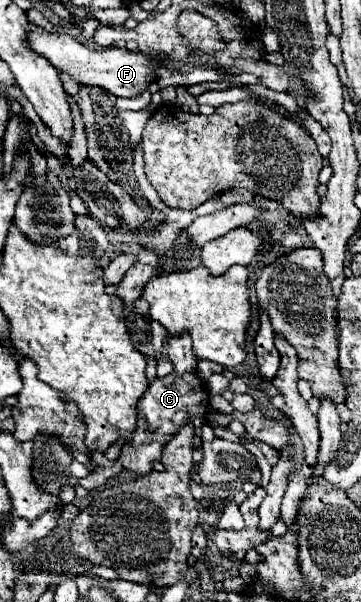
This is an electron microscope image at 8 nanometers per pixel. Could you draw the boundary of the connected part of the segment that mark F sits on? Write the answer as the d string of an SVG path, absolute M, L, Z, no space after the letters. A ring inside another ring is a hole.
M39 26L33 28L33 32L29 36L29 44L33 50L37 50L41 56L45 56L61 74L67 74L73 80L87 84L87 86L105 88L115 96L127 96L127 98L139 96L141 92L145 92L149 82L155 82L159 78L161 68L171 68L169 56L165 56L165 54L147 56L143 52L129 52L129 50L121 50L117 46L105 48L105 50L89 50L67 34L59 34L59 32L49 34Z

